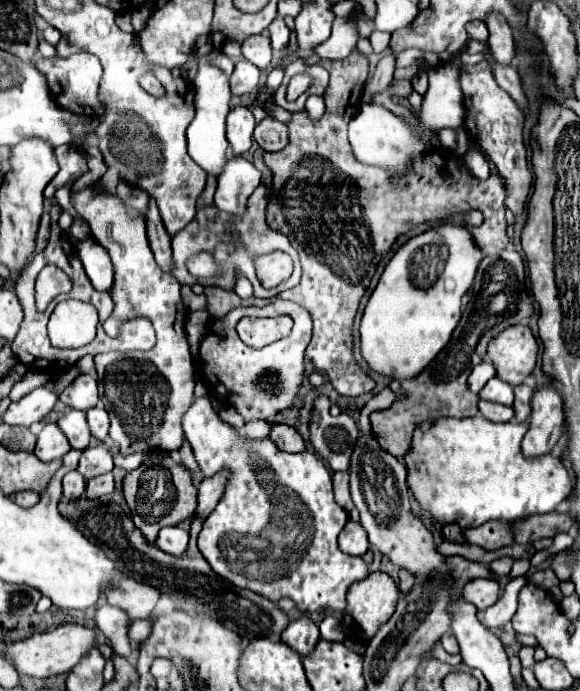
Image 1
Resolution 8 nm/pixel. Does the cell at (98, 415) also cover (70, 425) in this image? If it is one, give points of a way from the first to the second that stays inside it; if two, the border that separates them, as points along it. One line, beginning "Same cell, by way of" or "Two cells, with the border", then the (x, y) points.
Two cells, with the border (87, 412), (87, 424), (90, 428), (90, 433), (92, 434), (93, 441)

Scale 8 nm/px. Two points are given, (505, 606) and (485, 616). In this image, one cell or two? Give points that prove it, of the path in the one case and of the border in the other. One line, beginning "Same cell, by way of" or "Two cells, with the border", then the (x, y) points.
Same cell, by way of (495, 611)

